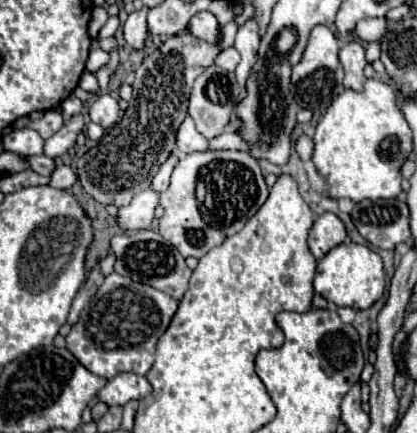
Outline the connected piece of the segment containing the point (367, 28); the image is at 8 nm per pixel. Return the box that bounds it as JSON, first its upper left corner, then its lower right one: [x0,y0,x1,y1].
[355,18,387,42]

